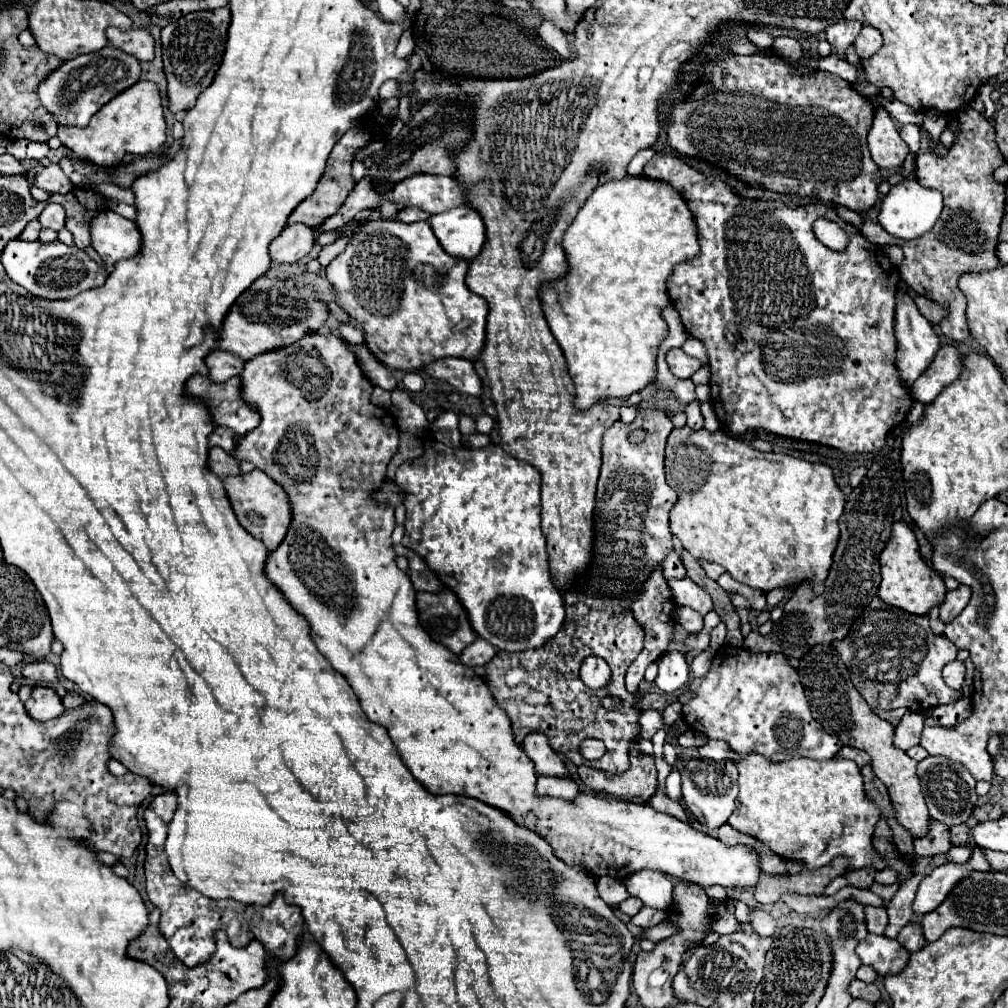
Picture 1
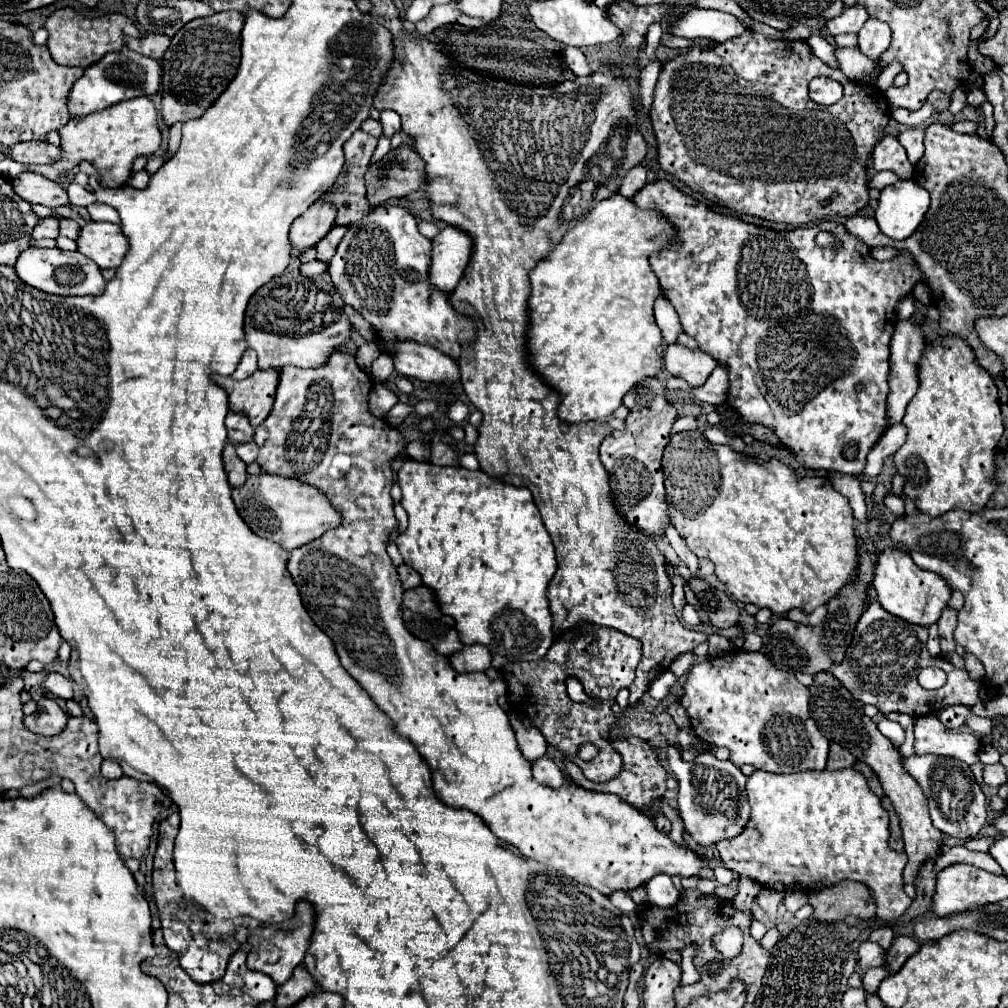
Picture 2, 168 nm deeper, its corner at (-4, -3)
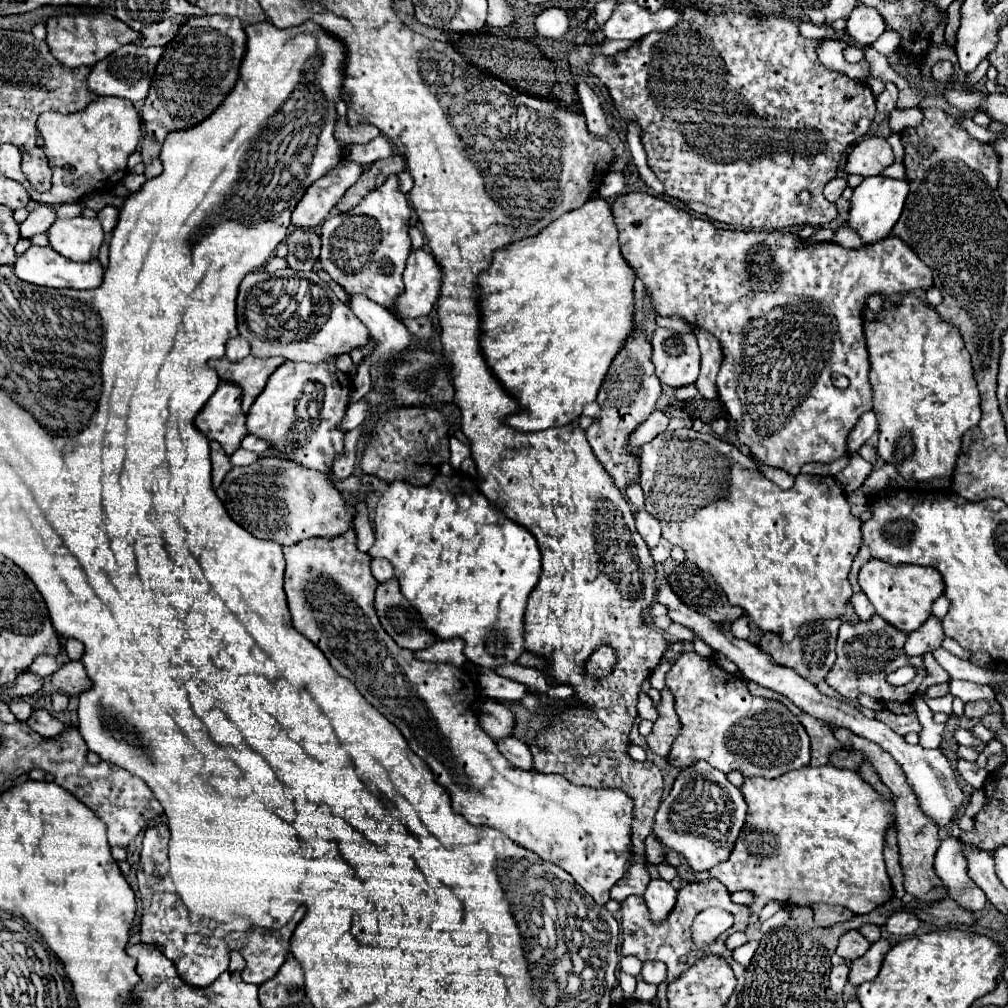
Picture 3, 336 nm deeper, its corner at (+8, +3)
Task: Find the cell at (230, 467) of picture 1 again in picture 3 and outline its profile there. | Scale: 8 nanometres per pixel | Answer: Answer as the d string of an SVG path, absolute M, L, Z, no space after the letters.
M211 442L211 466L213 466L213 488L221 484L225 474L231 470L229 456L223 452L223 448L217 442Z

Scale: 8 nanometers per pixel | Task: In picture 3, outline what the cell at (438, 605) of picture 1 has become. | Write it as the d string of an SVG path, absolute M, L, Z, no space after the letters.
M397 578L379 584L375 590L375 612L385 632L407 650L421 650L433 644L433 634L421 628L419 614L401 596Z

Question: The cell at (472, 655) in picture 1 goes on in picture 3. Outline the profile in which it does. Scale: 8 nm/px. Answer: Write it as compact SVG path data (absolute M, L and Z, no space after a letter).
M453 638L453 640L437 640L431 646L413 652L417 660L423 662L445 662L445 664L453 664L453 666L463 666L465 654L463 654L463 642L461 638Z

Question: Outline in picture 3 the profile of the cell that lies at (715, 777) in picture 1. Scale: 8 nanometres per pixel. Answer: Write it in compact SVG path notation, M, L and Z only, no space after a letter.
M697 762L679 772L671 794L661 802L661 808L659 808L659 812L655 816L655 824L653 824L653 836L663 846L679 852L687 860L687 866L691 870L705 872L705 870L711 870L713 866L717 866L717 862L725 862L725 858L729 858L729 854L735 846L735 840L745 824L745 814L747 814L747 806L745 806L741 790L735 788L721 770L715 770L707 762Z

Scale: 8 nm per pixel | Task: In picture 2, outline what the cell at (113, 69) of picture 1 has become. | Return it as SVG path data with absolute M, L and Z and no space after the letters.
M119 50L119 52L109 52L103 56L103 60L95 62L93 66L85 68L83 76L73 84L67 100L67 108L71 118L85 118L93 112L101 112L121 100L145 96L145 94L155 94L161 82L161 66L157 60L141 56L131 50Z

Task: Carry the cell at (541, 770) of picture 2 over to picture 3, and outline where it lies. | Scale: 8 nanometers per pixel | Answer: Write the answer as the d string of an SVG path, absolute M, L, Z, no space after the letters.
M505 738L505 740L495 740L499 752L517 768L521 770L531 770L533 768L533 756L527 748L527 744L523 744L517 738Z

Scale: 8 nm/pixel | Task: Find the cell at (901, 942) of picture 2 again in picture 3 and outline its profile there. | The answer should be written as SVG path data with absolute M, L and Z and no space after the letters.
M877 940L875 944L871 944L871 948L865 952L865 956L857 958L851 962L851 972L849 972L849 982L853 986L861 986L863 982L869 982L877 976L879 966L885 958L885 954L889 952L891 944L887 940Z

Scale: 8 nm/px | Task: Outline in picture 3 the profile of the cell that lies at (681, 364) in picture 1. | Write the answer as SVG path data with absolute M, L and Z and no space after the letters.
M657 328L651 338L653 344L653 364L655 364L655 374L661 380L661 384L671 386L671 388L681 388L695 384L697 374L699 374L699 346L693 336L693 332L673 332L669 328Z

